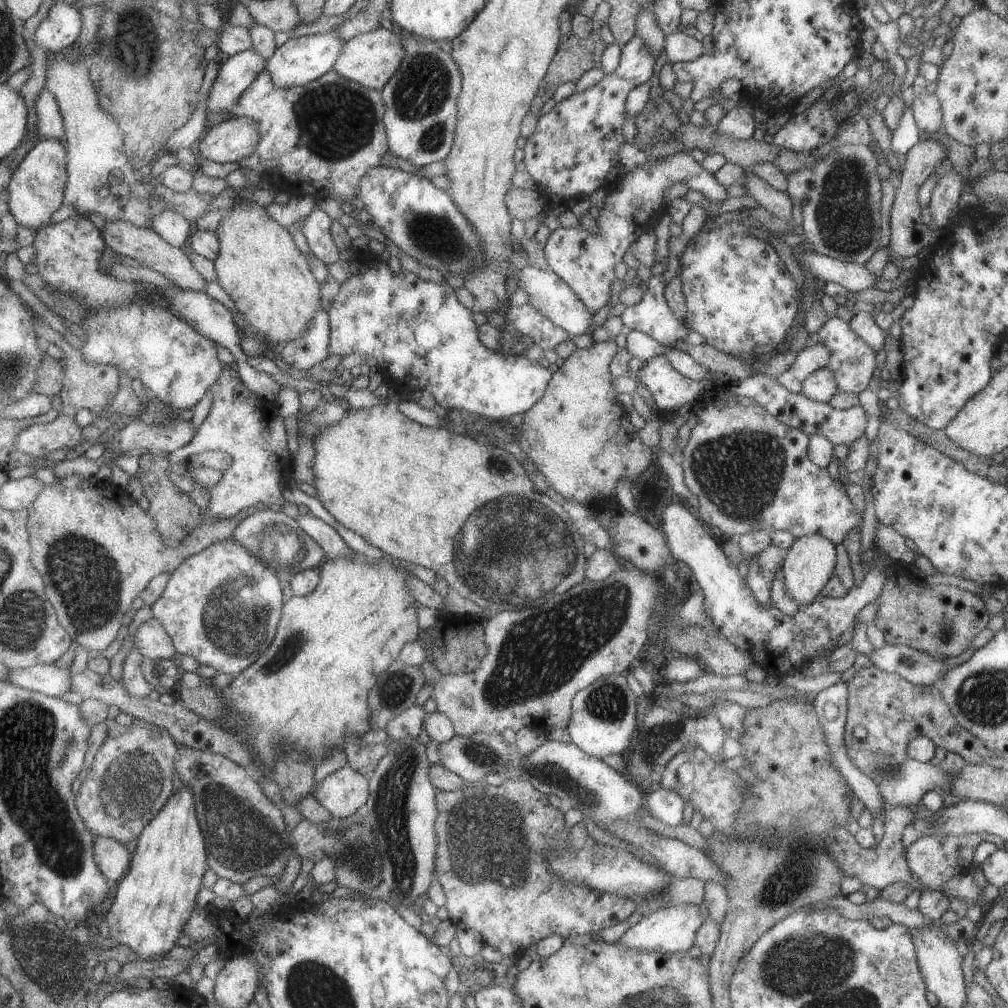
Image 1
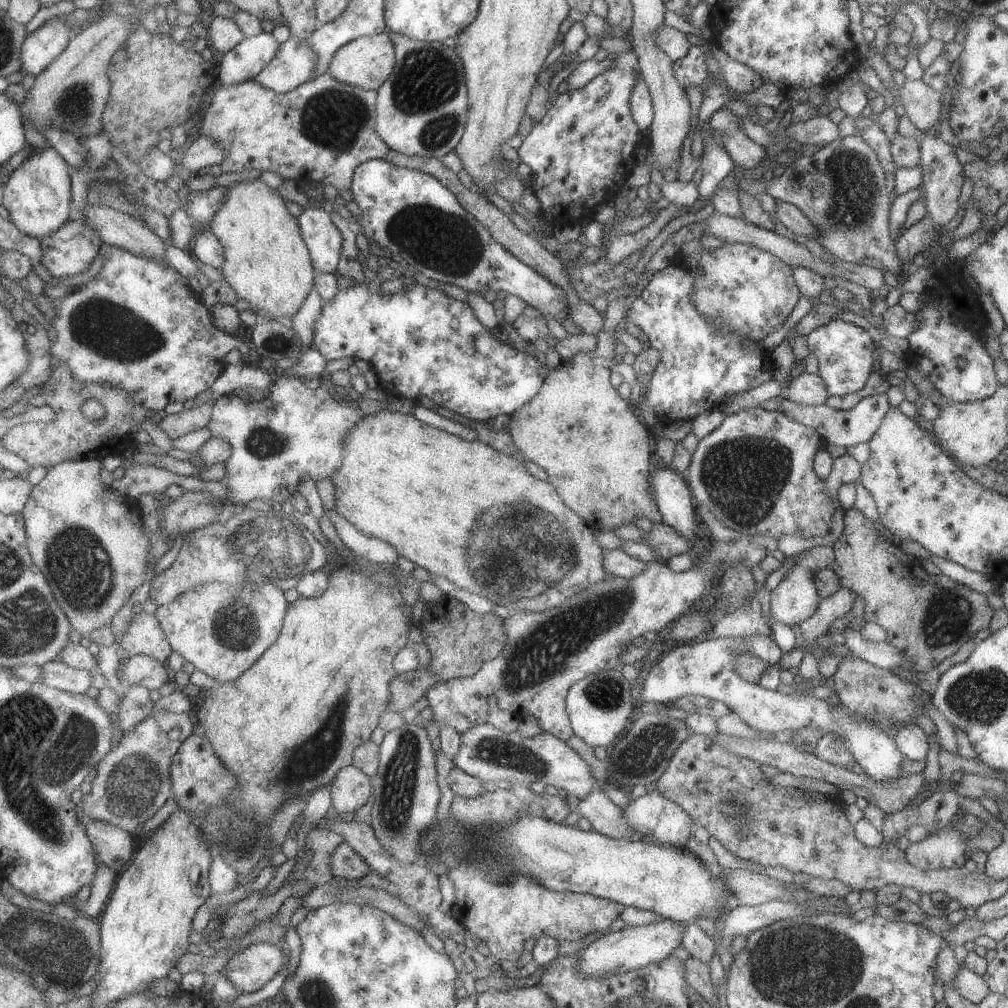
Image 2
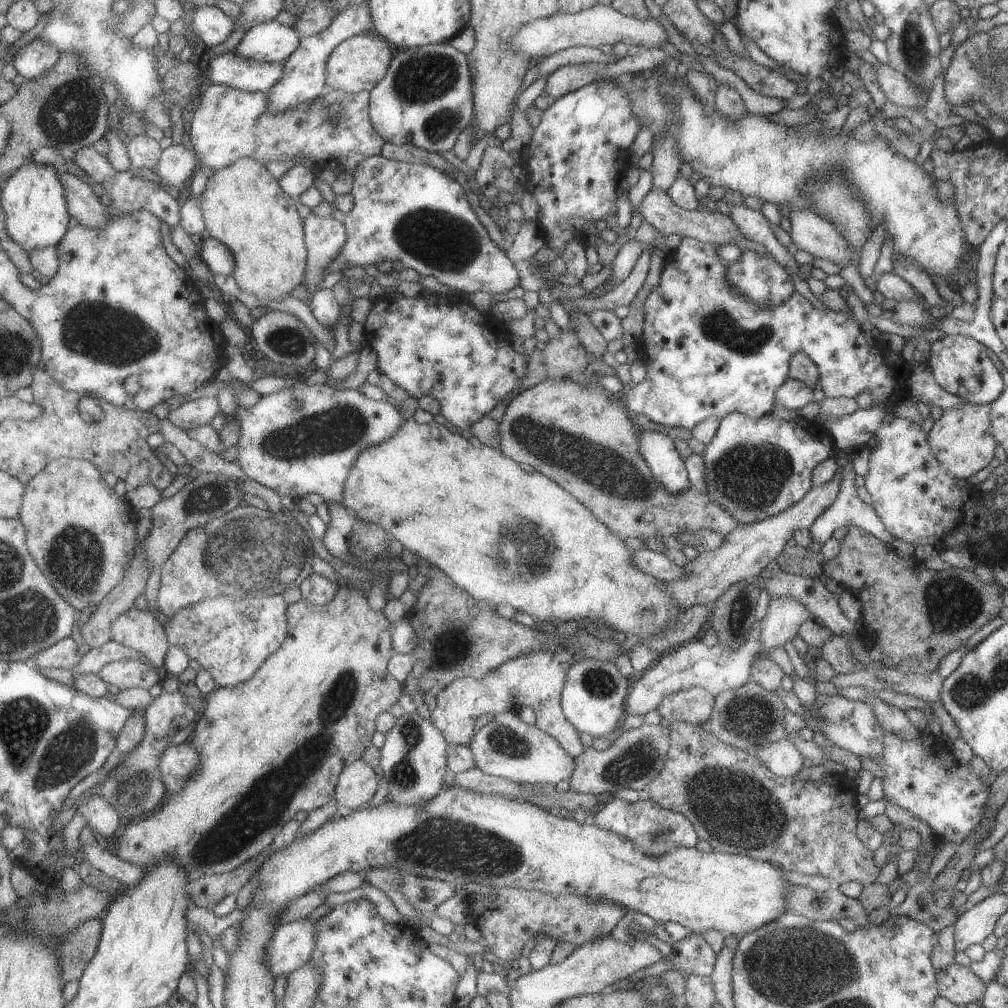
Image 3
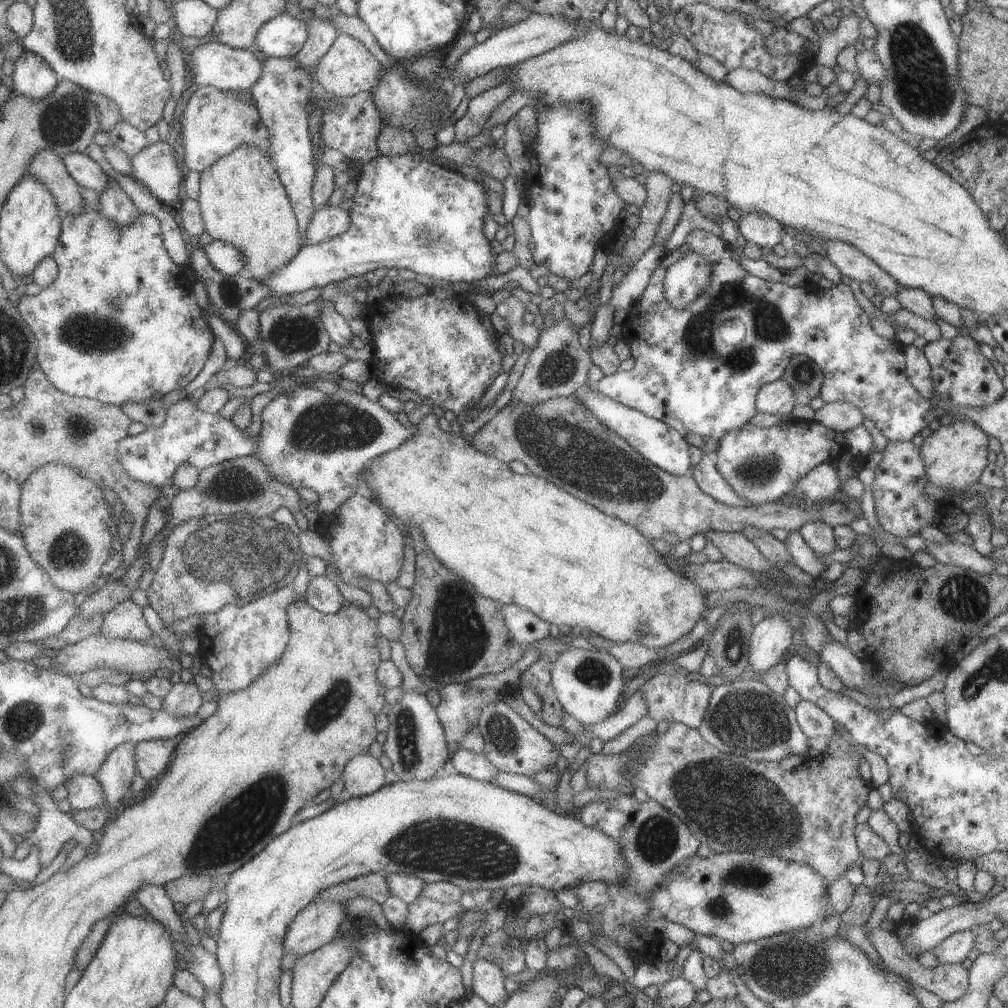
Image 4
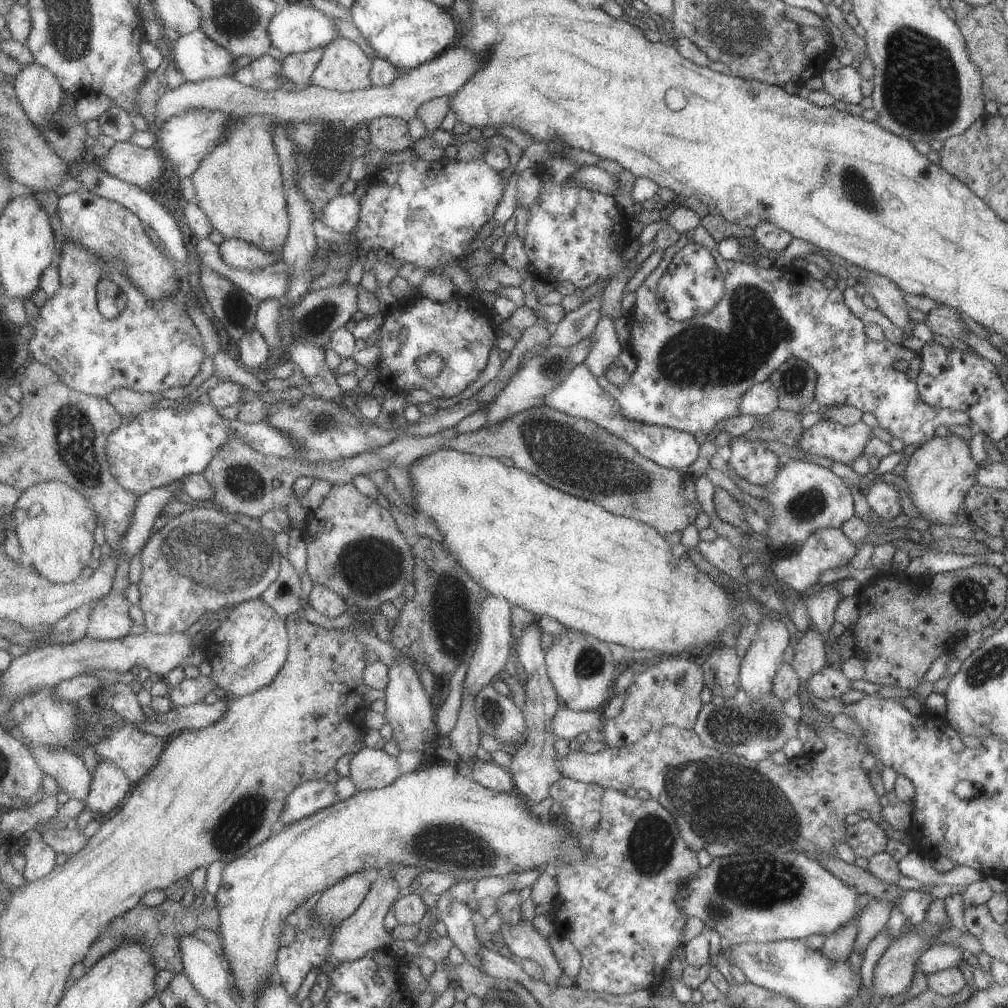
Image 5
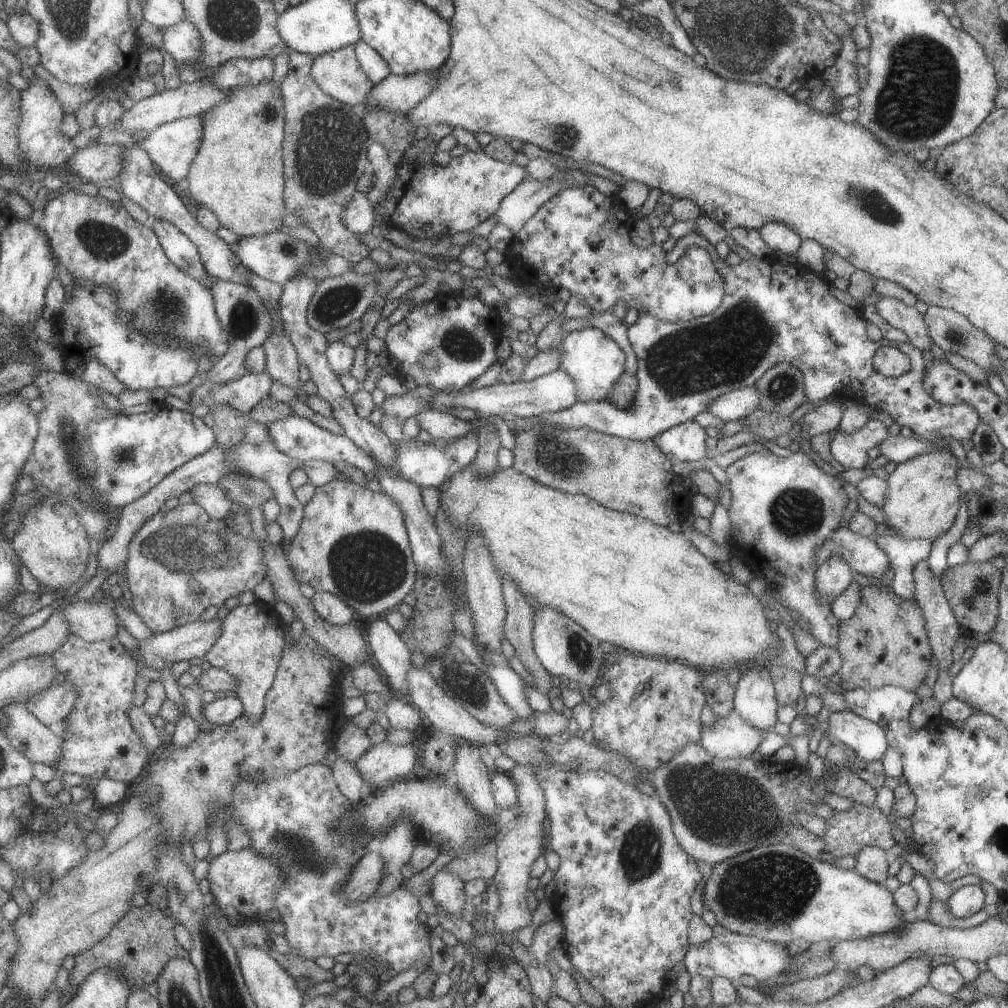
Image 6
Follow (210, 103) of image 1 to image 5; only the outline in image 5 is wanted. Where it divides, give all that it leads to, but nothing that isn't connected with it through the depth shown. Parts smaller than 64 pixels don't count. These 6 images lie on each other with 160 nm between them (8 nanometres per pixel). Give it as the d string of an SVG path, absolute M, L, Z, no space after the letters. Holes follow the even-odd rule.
M300 3L286 5L280 8L279 12L271 21L269 32L272 43L274 44L274 52L281 57L292 55L293 53L304 53L315 50L319 47L325 47L339 38L339 32L335 28L335 20L314 6L305 7Z

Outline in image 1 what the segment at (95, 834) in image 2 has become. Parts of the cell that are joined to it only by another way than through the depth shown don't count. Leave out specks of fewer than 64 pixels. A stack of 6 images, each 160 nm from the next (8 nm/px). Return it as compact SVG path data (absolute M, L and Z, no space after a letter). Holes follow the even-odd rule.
M99 837L95 840L95 861L110 882L121 883L132 868L133 854L114 839Z

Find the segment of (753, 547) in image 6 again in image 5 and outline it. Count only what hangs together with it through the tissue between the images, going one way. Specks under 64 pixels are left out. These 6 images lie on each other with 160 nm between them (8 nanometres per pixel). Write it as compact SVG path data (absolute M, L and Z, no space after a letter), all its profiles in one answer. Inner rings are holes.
M790 459L781 465L771 482L765 486L765 497L761 500L772 510L772 516L766 521L766 535L772 540L775 552L785 554L796 552L812 532L820 528L840 528L841 524L854 515L854 500L851 499L849 487L831 469L803 460Z

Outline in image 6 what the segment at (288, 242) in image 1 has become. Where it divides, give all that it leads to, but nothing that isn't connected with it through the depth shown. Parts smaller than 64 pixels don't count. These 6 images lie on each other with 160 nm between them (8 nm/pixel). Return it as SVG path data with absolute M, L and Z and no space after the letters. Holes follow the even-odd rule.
M271 81L269 83L259 83L243 85L237 87L230 92L230 99L214 109L207 111L201 115L204 120L204 141L199 149L198 157L195 158L192 167L190 168L190 175L187 180L189 182L189 191L192 198L196 200L203 207L209 207L221 221L223 227L235 231L240 237L258 237L269 233L279 231L283 226L283 218L287 214L286 208L286 161L284 160L284 142L286 140L286 102L282 95L282 88L279 82Z

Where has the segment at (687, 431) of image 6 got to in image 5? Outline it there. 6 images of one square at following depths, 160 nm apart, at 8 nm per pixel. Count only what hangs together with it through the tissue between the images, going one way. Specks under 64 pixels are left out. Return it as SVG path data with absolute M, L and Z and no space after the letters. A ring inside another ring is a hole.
M579 363L572 368L570 374L559 383L559 386L546 394L542 404L569 416L594 422L613 436L619 437L625 444L637 449L637 452L640 452L647 460L668 469L685 470L699 456L700 445L695 442L691 433L666 426L637 423L636 420L621 415L616 400L612 398L610 392L605 392L596 383L596 379L583 363Z

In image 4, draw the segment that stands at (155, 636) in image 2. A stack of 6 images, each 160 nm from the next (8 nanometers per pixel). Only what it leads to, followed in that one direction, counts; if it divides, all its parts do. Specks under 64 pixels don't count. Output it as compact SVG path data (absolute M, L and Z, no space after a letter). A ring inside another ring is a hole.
M132 599L118 604L104 618L102 634L112 639L129 639L149 642L155 635L152 626L147 622L144 609Z

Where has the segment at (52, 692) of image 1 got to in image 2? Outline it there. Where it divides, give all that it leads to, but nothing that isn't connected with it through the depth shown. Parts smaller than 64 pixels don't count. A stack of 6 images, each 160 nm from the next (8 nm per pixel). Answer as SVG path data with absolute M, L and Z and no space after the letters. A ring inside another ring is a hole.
M57 659L42 665L40 681L49 688L59 689L71 694L85 693L91 684L91 676L95 672L80 669L67 664L64 660Z

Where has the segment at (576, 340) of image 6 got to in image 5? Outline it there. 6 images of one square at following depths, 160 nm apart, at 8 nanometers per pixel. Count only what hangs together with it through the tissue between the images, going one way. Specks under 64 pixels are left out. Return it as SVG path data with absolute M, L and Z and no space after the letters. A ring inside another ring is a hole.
M609 316L600 317L589 336L592 338L592 343L588 355L581 362L596 378L603 377L607 365L613 359L617 359L622 350L613 321Z

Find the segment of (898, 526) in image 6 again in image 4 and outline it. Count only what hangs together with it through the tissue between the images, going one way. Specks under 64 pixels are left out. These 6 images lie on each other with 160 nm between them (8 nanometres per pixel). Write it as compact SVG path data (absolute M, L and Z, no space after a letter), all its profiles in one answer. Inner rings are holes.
M954 419L947 426L941 425L934 431L925 432L920 446L920 455L925 465L924 471L927 480L943 488L953 486L955 489L963 489L977 482L981 471L988 464L985 459L987 452L987 434L969 419Z

